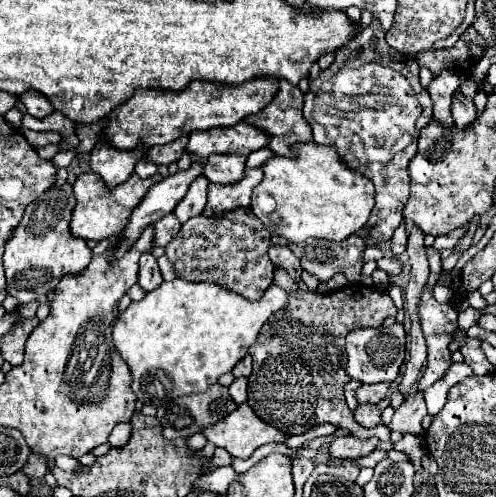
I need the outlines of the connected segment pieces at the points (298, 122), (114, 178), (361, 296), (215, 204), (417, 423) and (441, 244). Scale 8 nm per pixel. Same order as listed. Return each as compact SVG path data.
M281 81L279 83L279 93L273 97L273 101L263 109L259 111L257 115L249 115L245 121L249 125L255 125L263 131L269 133L271 137L271 143L269 143L269 149L275 153L275 155L283 155L283 157L295 157L295 151L291 149L295 143L307 143L307 141L313 141L313 135L311 135L311 127L309 123L303 119L303 91L297 87L297 85L291 85L289 81Z
M97 143L91 151L91 169L103 177L109 189L127 181L133 173L135 163L141 159L143 147L137 145L131 151L113 149L109 143Z
M349 283L337 291L329 291L323 295L315 293L297 293L289 295L289 303L285 309L273 313L263 325L255 345L249 349L253 357L253 371L249 377L249 405L255 409L263 421L271 421L271 425L279 425L279 429L287 429L291 435L301 435L321 423L333 423L335 427L349 429L360 439L377 437L380 441L390 441L391 432L387 426L379 424L368 429L357 425L351 417L351 411L345 403L343 387L351 377L345 373L347 353L345 353L345 337L355 329L365 327L381 327L389 315L397 315L397 307L389 293L381 287L365 285L365 283Z
M245 169L245 175L241 181L233 185L215 185L209 183L209 199L205 205L207 215L225 213L239 207L249 207L251 203L251 191L255 185L259 185L263 179L263 169Z
M415 391L415 393L407 395L403 405L395 411L389 429L399 431L399 433L419 435L421 433L421 421L425 415L427 415L427 405L425 405L423 391Z
M457 227L455 231L451 231L451 233L447 233L447 235L441 235L441 237L437 237L437 239L435 239L435 243L433 243L433 249L437 249L437 251L453 249L453 247L457 245L457 241L459 241L465 233L467 233L467 227Z

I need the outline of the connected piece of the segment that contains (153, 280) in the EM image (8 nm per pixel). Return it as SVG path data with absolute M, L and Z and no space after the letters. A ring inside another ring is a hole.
M145 253L139 261L139 285L145 291L153 291L163 283L163 277L157 267L157 259L151 253Z

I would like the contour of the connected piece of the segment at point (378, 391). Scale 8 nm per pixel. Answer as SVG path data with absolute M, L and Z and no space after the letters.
M375 383L375 385L361 385L357 389L357 401L359 403L379 403L387 397L389 383Z

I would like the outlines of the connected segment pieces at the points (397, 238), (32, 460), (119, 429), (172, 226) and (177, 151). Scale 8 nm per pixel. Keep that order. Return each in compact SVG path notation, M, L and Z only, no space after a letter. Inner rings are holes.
M401 223L401 227L395 229L393 233L393 239L391 239L391 251L395 257L403 255L405 253L405 245L407 245L407 227L405 223Z
M31 455L29 457L29 461L27 461L27 465L23 467L23 473L27 475L27 477L31 477L31 479L35 479L35 477L43 477L45 473L47 473L47 459L41 459L39 455Z
M119 423L119 425L115 425L115 429L111 431L107 443L109 443L111 447L115 447L115 449L121 449L121 447L125 447L125 445L129 443L129 439L131 439L131 425L129 425L129 423Z
M169 213L163 219L159 219L155 223L155 245L165 247L179 233L179 229L181 229L181 223L173 213Z
M183 135L179 139L175 139L173 143L167 143L167 145L155 145L147 151L147 159L153 161L155 165L169 165L173 161L179 161L179 157L183 155L185 151L185 145L189 141L189 135Z

